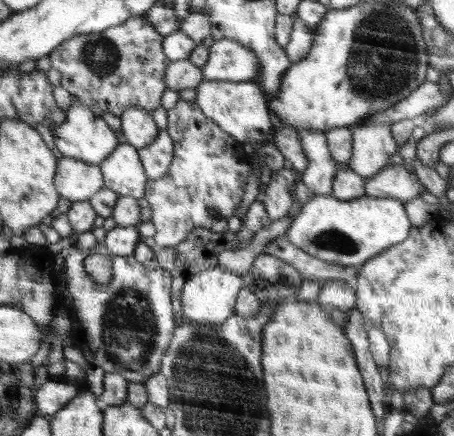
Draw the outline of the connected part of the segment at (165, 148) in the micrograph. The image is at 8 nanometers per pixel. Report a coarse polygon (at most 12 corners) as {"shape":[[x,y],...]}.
{"shape":[[167,130],[137,152],[148,180],[167,172],[174,153]]}

